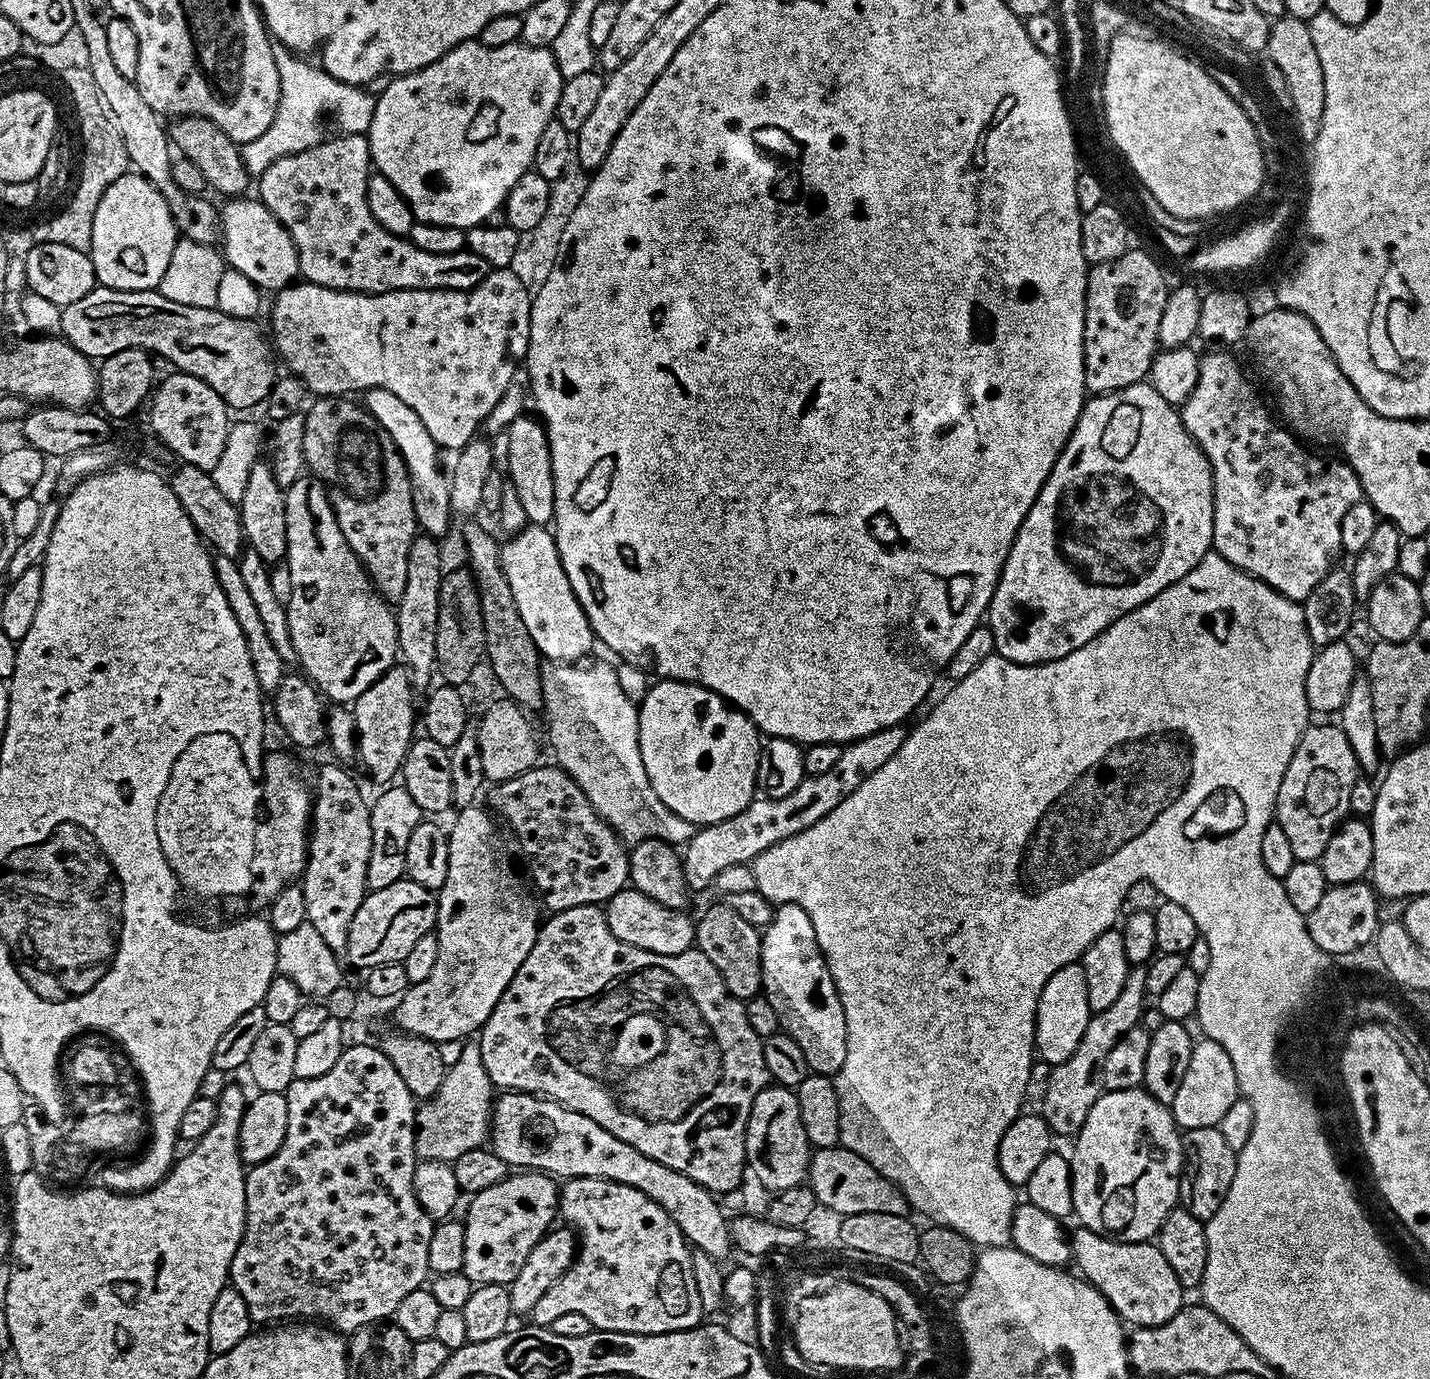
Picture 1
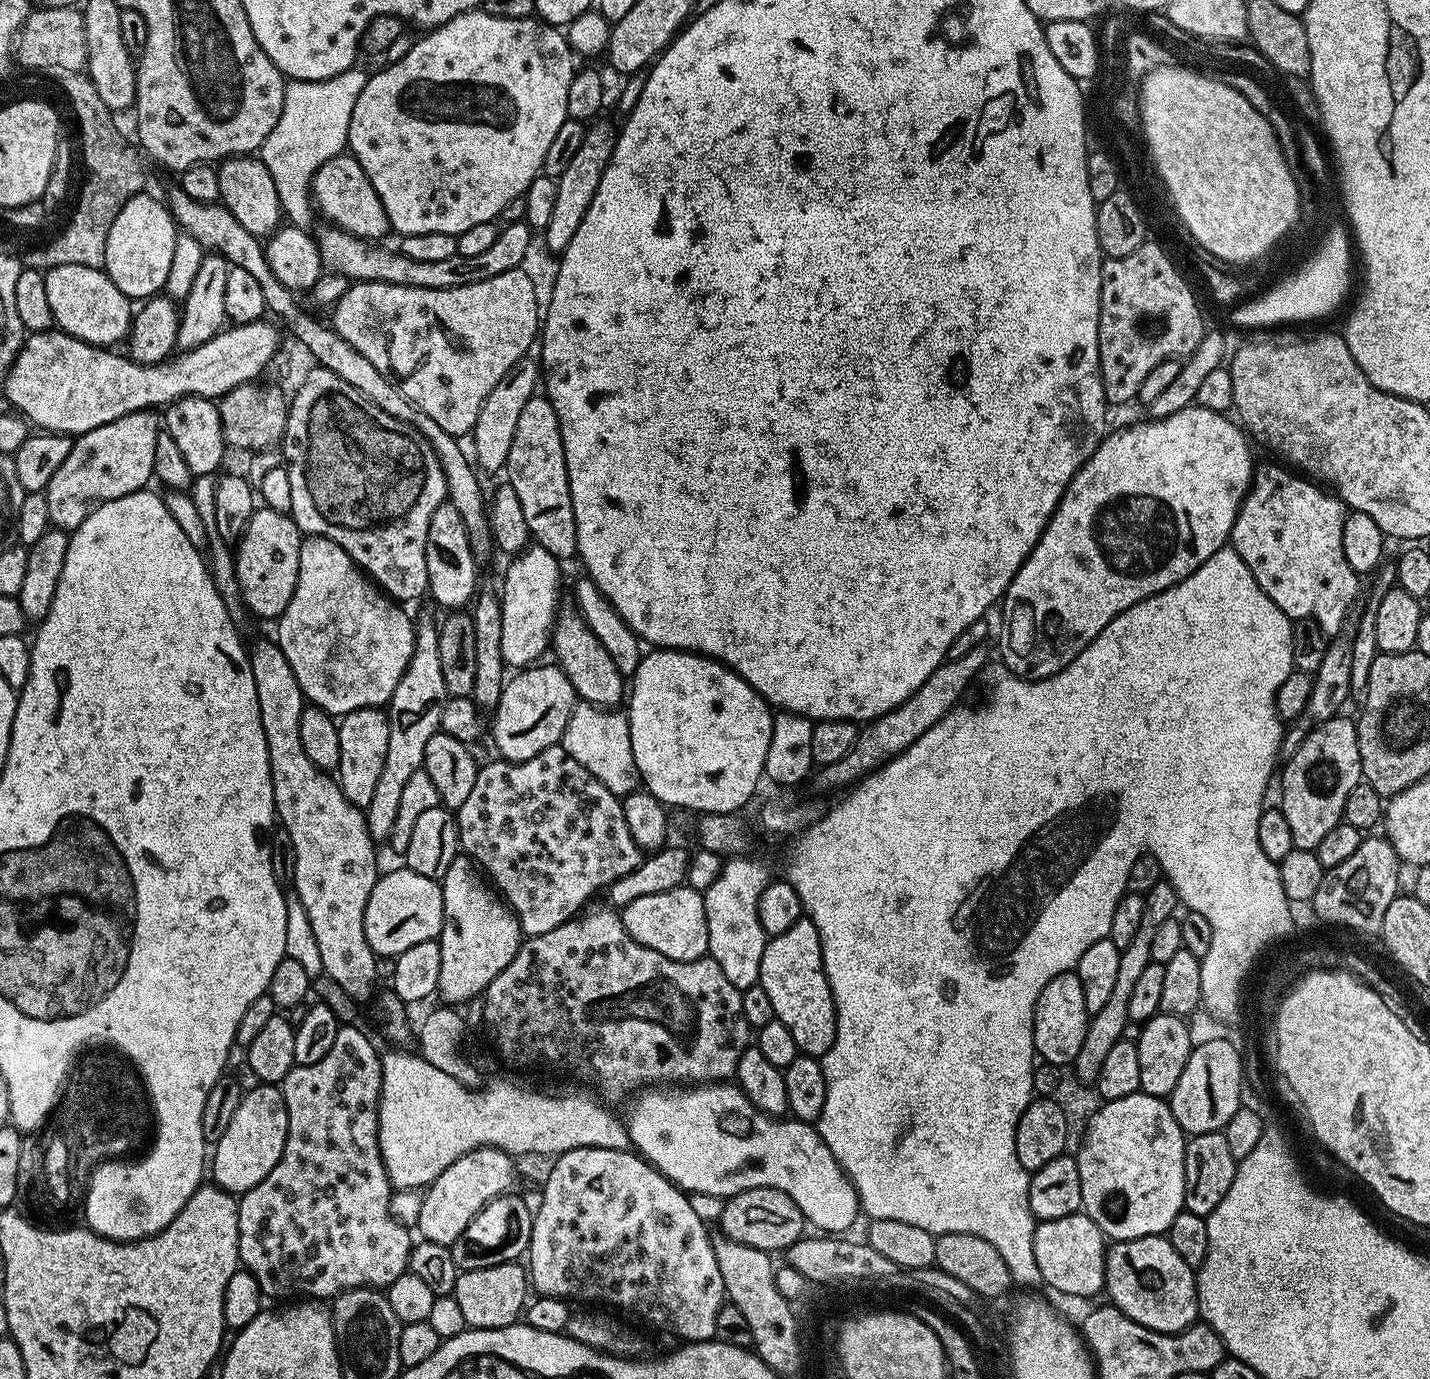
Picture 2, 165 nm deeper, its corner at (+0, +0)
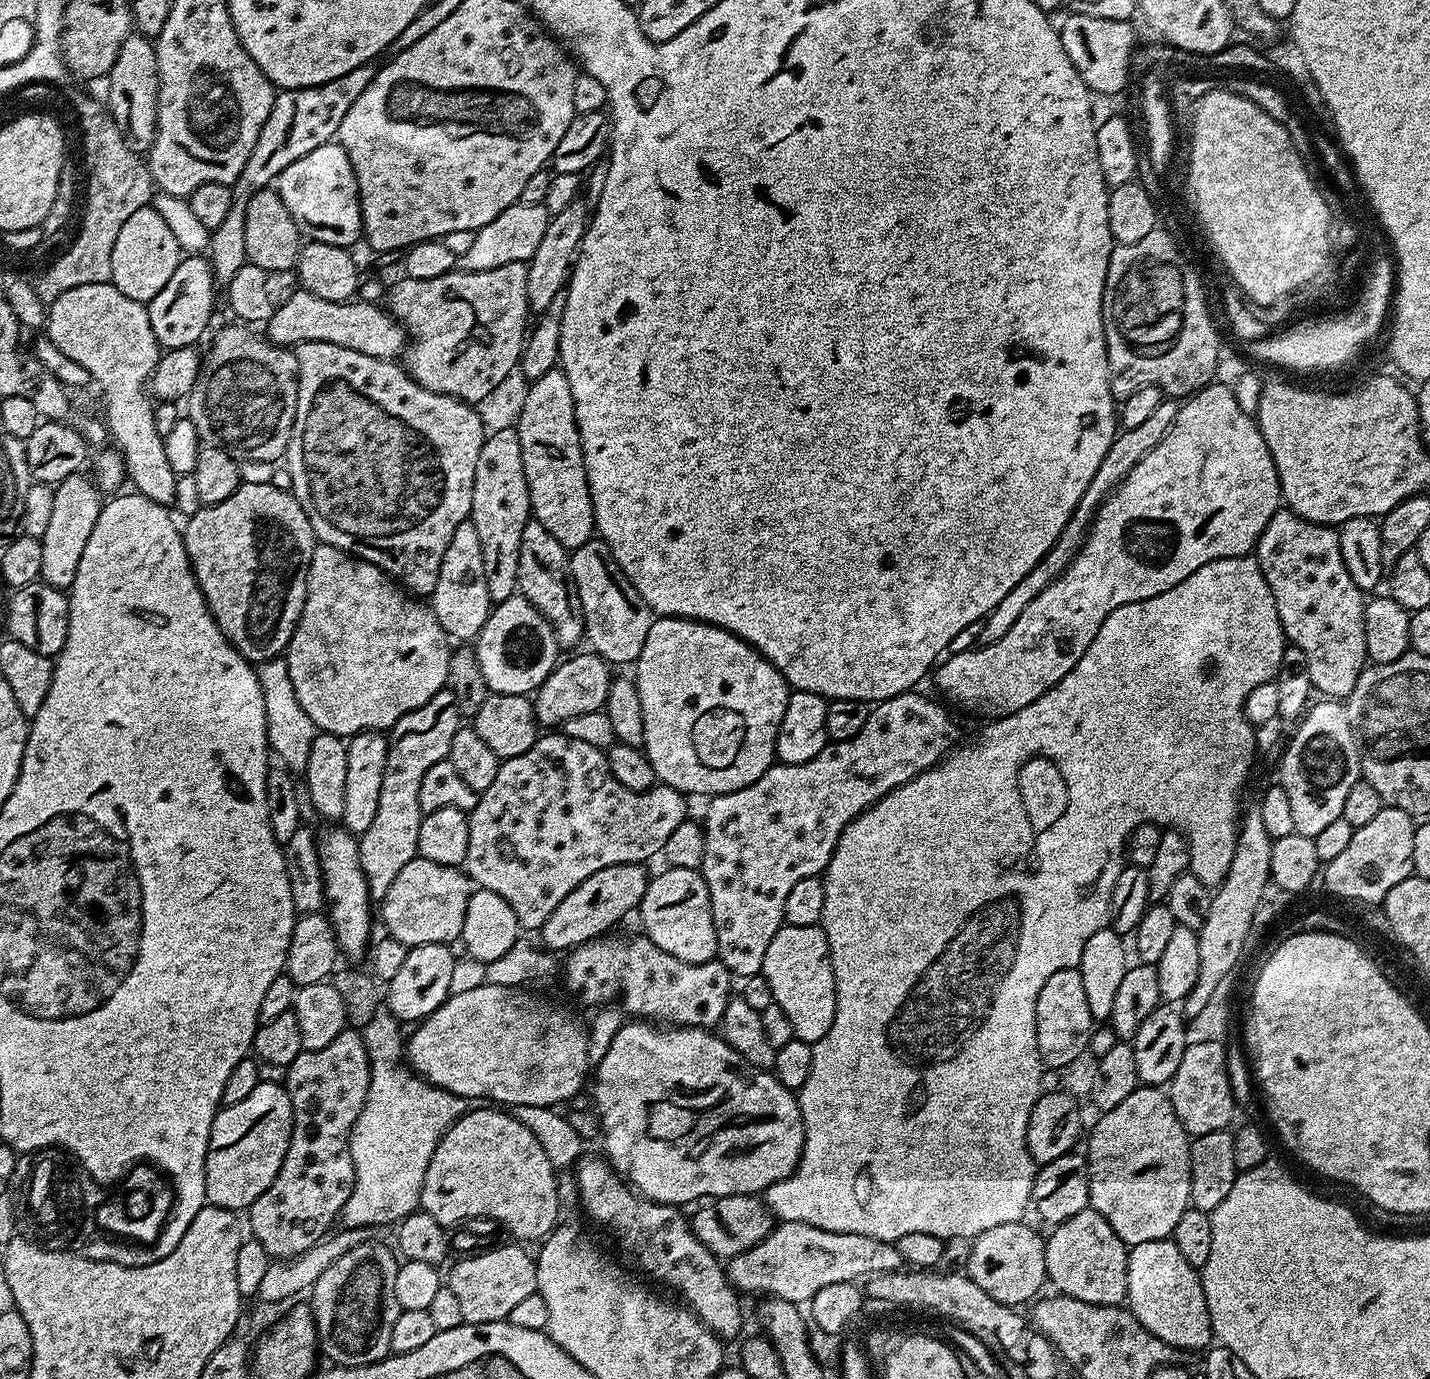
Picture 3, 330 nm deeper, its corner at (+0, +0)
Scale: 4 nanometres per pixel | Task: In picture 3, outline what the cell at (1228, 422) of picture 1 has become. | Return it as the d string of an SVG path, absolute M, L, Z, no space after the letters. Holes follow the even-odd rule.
M1278 510L1270 518L1270 522L1266 526L1266 530L1262 530L1260 540L1256 543L1254 555L1262 574L1266 578L1266 582L1270 586L1270 590L1274 594L1274 602L1278 606L1278 618L1284 627L1285 637L1297 648L1302 650L1302 654L1306 654L1308 659L1308 673L1310 674L1310 682L1313 689L1321 697L1324 698L1347 698L1354 690L1354 682L1358 682L1360 671L1366 667L1366 638L1364 637L1364 605L1366 603L1365 593L1354 582L1354 578L1350 578L1350 570L1346 570L1346 562L1342 562L1342 550L1340 549L1340 533L1335 527L1327 524L1317 524L1310 522L1306 518L1302 518L1298 514L1294 514L1291 510Z

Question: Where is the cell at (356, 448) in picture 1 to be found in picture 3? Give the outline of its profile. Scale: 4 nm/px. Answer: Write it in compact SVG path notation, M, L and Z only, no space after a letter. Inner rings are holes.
M306 342L305 344L295 345L296 360L300 364L300 381L298 382L298 406L296 407L296 417L294 418L294 426L292 427L292 437L288 443L286 453L286 467L293 479L291 493L296 497L296 501L302 506L302 510L306 510L306 518L310 518L310 526L314 530L317 541L321 544L329 544L335 548L340 548L343 552L351 552L353 556L360 560L370 562L374 566L378 566L382 571L387 572L397 585L403 586L413 597L428 598L431 597L434 586L438 582L438 570L442 566L442 554L446 554L446 546L450 546L450 538L454 538L454 530L458 530L458 526L464 520L469 519L472 514L472 499L474 498L474 466L478 466L478 450L482 450L482 442L485 435L482 428L482 421L476 412L475 407L471 404L465 404L462 400L456 400L452 396L443 396L437 392L426 390L416 380L412 379L399 363L391 360L379 360L373 356L366 354L358 354L358 350L346 350L346 346L334 346L330 342Z

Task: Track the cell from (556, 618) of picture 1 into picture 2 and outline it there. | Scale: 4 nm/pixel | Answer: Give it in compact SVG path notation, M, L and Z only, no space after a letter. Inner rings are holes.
M564 610L557 615L555 628L552 629L550 648L553 653L556 651L555 659L558 661L558 667L564 671L566 678L570 678L581 701L612 710L619 705L616 703L620 699L620 703L625 699L626 678L618 670L618 666L614 666L610 654L606 654L606 646L598 642L594 630L588 628L588 623L579 611Z

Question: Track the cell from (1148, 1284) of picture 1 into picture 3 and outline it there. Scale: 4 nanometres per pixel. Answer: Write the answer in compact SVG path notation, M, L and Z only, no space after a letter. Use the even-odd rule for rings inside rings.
M1172 1239L1131 1245L1126 1270L1126 1307L1150 1334L1171 1348L1207 1349L1213 1343L1212 1323L1201 1273L1182 1258Z

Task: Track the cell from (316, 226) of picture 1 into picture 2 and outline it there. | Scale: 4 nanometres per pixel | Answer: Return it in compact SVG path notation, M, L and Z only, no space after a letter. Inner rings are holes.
M324 222L315 229L314 239L320 251L320 263L329 272L345 275L350 282L361 280L381 280L387 284L401 284L411 288L429 288L442 290L463 284L482 282L486 278L494 278L494 274L506 274L506 270L519 268L525 257L526 246L534 238L533 229L527 223L505 224L500 228L500 236L483 254L473 256L455 255L442 262L414 262L406 258L399 250L387 252L379 243L363 240L346 230L337 228L335 224Z

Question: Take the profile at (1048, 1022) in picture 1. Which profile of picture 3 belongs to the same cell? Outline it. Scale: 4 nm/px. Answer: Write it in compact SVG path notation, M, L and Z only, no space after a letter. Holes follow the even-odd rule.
M1079 967L1058 970L1046 978L1042 994L1038 994L1036 1007L1036 1037L1040 1062L1045 1069L1064 1069L1083 1052L1089 1051L1089 1040L1094 1029L1090 1005L1086 1003L1086 990L1082 987Z

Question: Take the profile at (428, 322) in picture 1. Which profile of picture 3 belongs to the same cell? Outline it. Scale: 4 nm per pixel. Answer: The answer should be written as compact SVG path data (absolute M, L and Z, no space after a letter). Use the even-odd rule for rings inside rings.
M510 262L510 266L477 272L453 270L442 274L442 278L429 280L400 278L387 293L386 308L404 325L408 339L402 353L404 371L426 390L477 405L520 363L530 328L527 281L528 265L525 262Z

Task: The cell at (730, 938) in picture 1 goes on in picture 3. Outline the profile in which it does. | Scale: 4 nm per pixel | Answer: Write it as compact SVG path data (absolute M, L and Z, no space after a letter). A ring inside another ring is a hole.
M913 690L903 692L889 700L879 701L869 711L866 718L866 726L854 734L854 738L849 740L835 741L831 746L826 746L805 764L782 764L773 763L772 767L762 774L762 778L755 780L750 786L742 790L727 792L721 796L713 796L707 801L708 809L704 812L702 827L704 830L704 862L702 865L702 875L708 887L708 897L712 907L712 917L714 918L714 930L716 931L716 954L720 963L727 966L728 971L736 978L747 978L758 976L763 973L764 959L766 958L766 946L770 946L770 938L778 934L778 930L784 924L784 907L786 906L786 894L790 894L790 889L798 882L802 882L804 876L820 876L827 869L832 852L836 849L838 838L844 833L844 828L854 818L858 818L863 812L875 806L886 794L890 794L895 788L901 788L906 782L921 775L928 768L934 768L949 752L953 751L956 740L956 728L952 725L952 720L948 717L949 709L943 703L935 704L928 696L919 696L919 691Z

